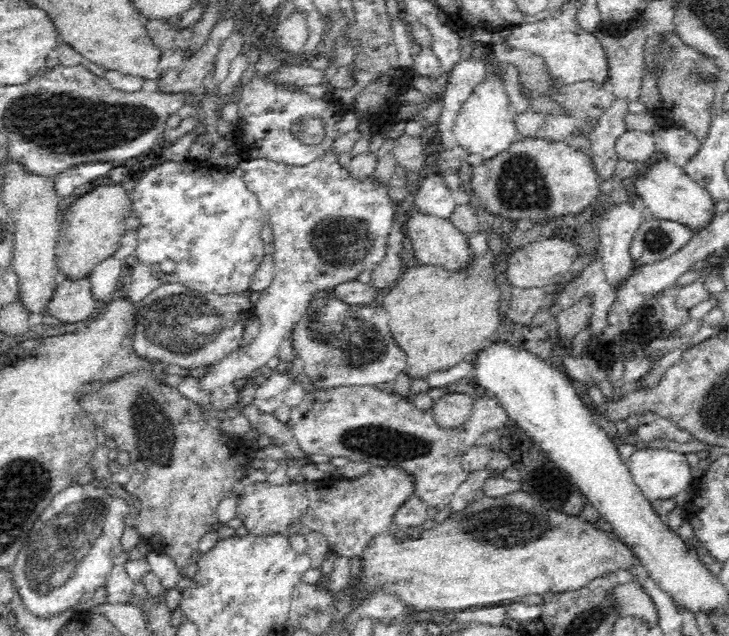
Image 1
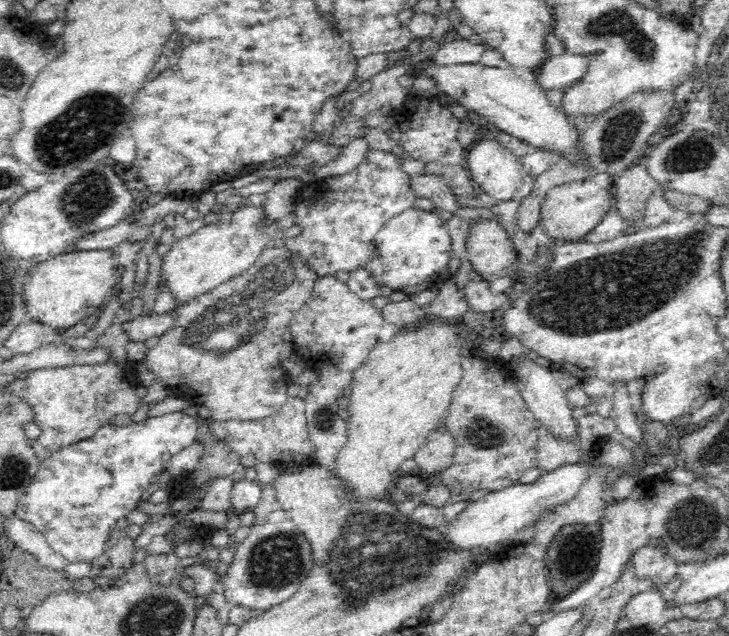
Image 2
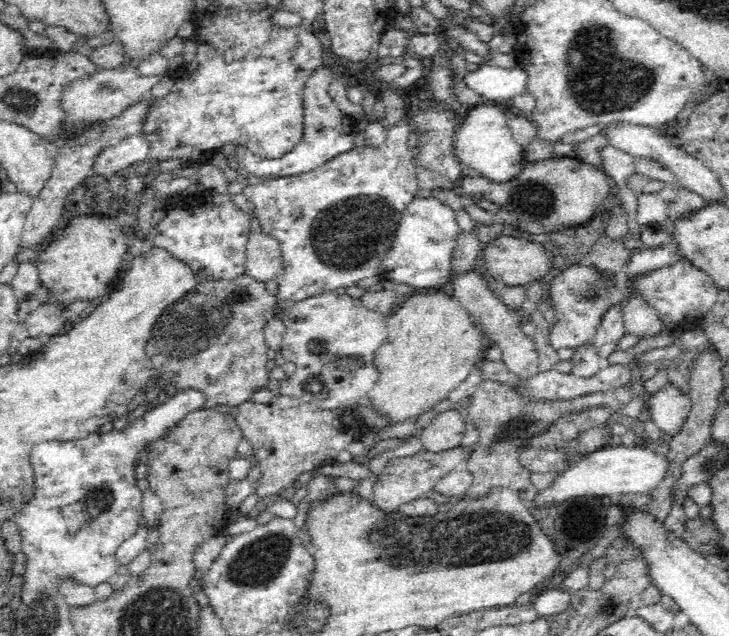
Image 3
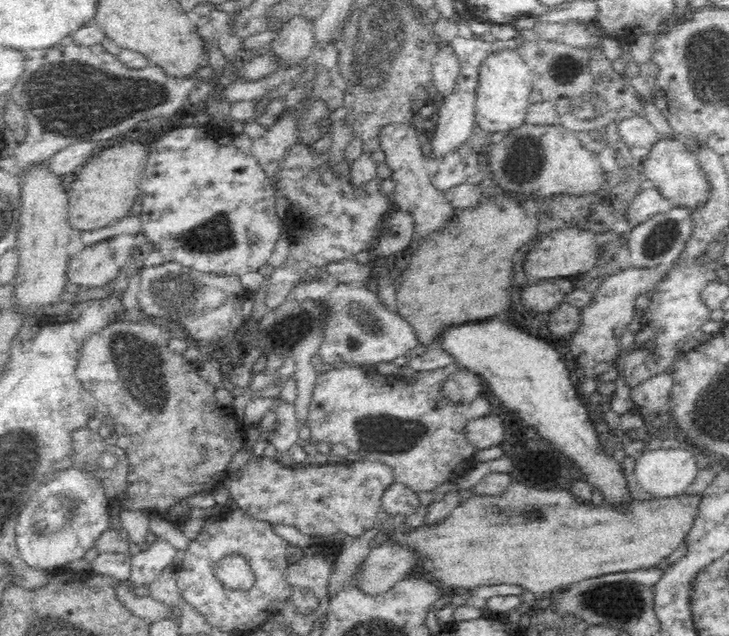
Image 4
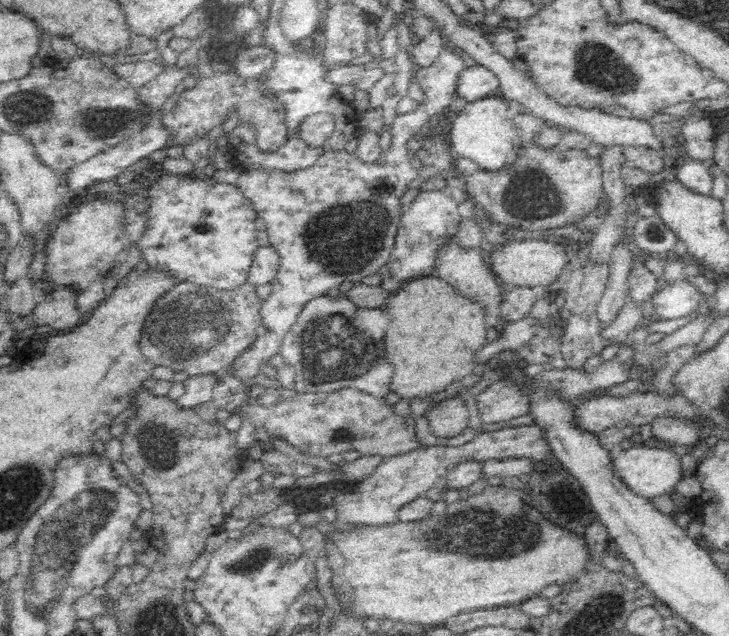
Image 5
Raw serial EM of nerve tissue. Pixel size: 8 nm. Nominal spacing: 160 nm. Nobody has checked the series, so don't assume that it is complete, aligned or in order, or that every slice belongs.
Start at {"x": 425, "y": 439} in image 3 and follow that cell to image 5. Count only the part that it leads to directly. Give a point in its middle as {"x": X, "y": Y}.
{"x": 448, "y": 419}

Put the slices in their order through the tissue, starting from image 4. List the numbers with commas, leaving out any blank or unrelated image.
4, 1, 5, 3, 2

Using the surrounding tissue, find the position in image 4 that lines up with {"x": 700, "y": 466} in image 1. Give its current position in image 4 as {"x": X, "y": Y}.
{"x": 698, "y": 464}

